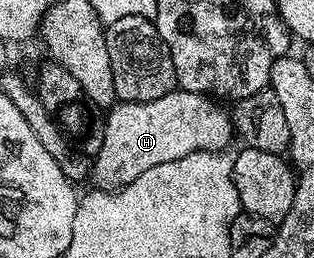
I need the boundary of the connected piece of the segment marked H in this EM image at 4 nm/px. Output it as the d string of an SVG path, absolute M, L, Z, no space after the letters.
M180 88L164 95L164 99L152 99L148 103L124 101L115 104L105 114L106 122L101 126L104 139L100 151L92 159L93 188L117 191L140 179L144 171L152 171L152 167L178 161L184 155L199 151L225 150L235 131L231 114L217 104L221 105L205 93L189 93Z

